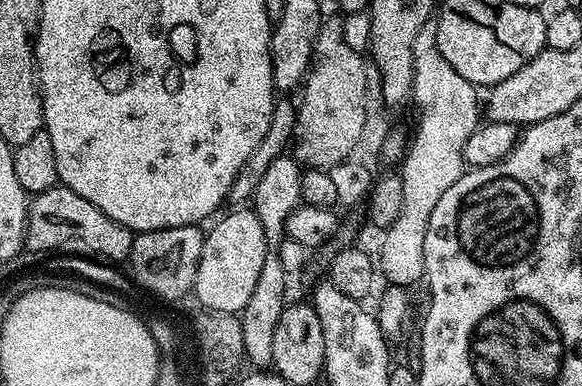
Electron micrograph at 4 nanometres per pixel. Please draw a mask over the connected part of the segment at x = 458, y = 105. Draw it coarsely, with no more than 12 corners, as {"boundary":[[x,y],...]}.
{"boundary":[[415,34],[409,94],[419,123],[401,159],[397,220],[377,266],[390,285],[424,281],[437,200],[465,172],[480,91]]}

